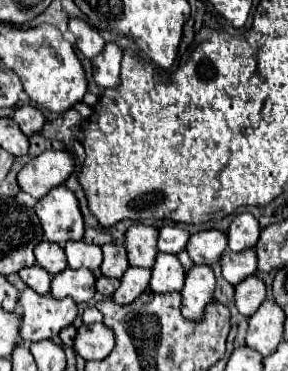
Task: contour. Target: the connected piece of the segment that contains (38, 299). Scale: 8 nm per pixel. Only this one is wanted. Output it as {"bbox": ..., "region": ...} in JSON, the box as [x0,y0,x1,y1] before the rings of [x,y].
{"bbox":[19,289,77,341],"region":[[[25,289],[19,297],[23,307],[21,339],[45,341],[61,333],[77,319],[77,303],[69,297],[55,299],[51,295],[39,295],[33,289]]]}

